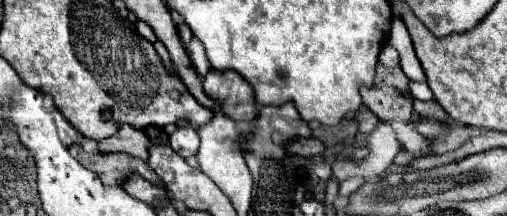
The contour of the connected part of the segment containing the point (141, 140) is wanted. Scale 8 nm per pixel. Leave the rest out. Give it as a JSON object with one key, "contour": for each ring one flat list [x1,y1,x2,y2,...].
{"contour":[[125,124,125,126,121,126,119,134,99,142,99,152,123,152,123,154,131,154,135,158,147,160,149,146,151,146,151,142,141,130]]}

